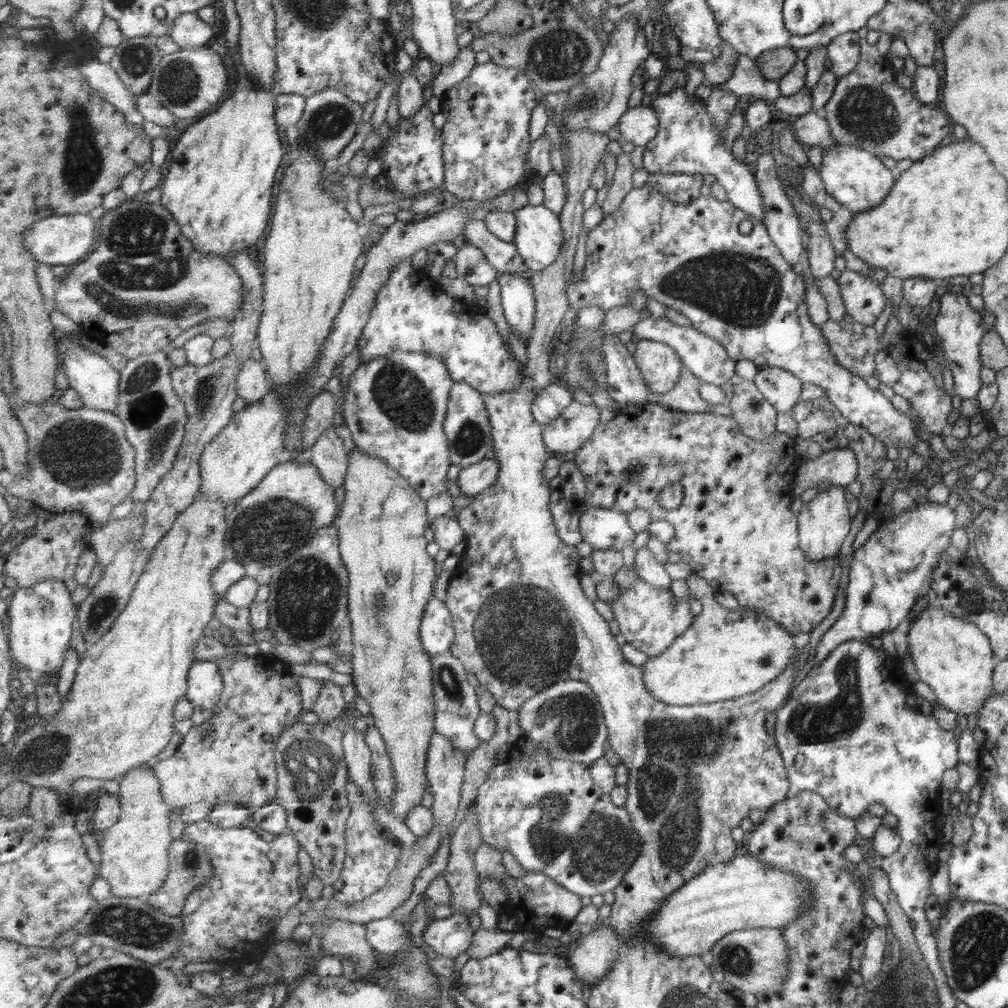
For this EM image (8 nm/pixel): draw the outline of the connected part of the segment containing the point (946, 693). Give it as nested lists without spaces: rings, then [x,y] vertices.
[[[931,603],[915,616],[912,624],[904,623],[899,629],[905,633],[906,650],[919,680],[929,686],[941,707],[967,715],[986,705],[993,694],[991,675],[995,658],[989,641],[977,627]]]

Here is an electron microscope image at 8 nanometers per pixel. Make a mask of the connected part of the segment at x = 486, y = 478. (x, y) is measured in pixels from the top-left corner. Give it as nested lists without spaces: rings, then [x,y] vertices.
[[[496,457],[483,459],[467,468],[461,468],[457,479],[462,491],[461,494],[475,496],[492,487],[497,482],[499,471],[500,462]]]

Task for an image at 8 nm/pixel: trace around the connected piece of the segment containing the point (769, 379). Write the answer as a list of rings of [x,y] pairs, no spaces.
[[[777,367],[758,370],[752,382],[777,413],[786,413],[800,398],[801,381]]]

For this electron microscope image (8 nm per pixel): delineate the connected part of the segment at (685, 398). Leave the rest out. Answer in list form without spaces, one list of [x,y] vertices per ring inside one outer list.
[[[686,365],[681,366],[681,378],[673,390],[666,393],[652,392],[647,396],[647,403],[657,403],[669,410],[684,412],[708,412],[709,405],[700,398],[700,382]]]

